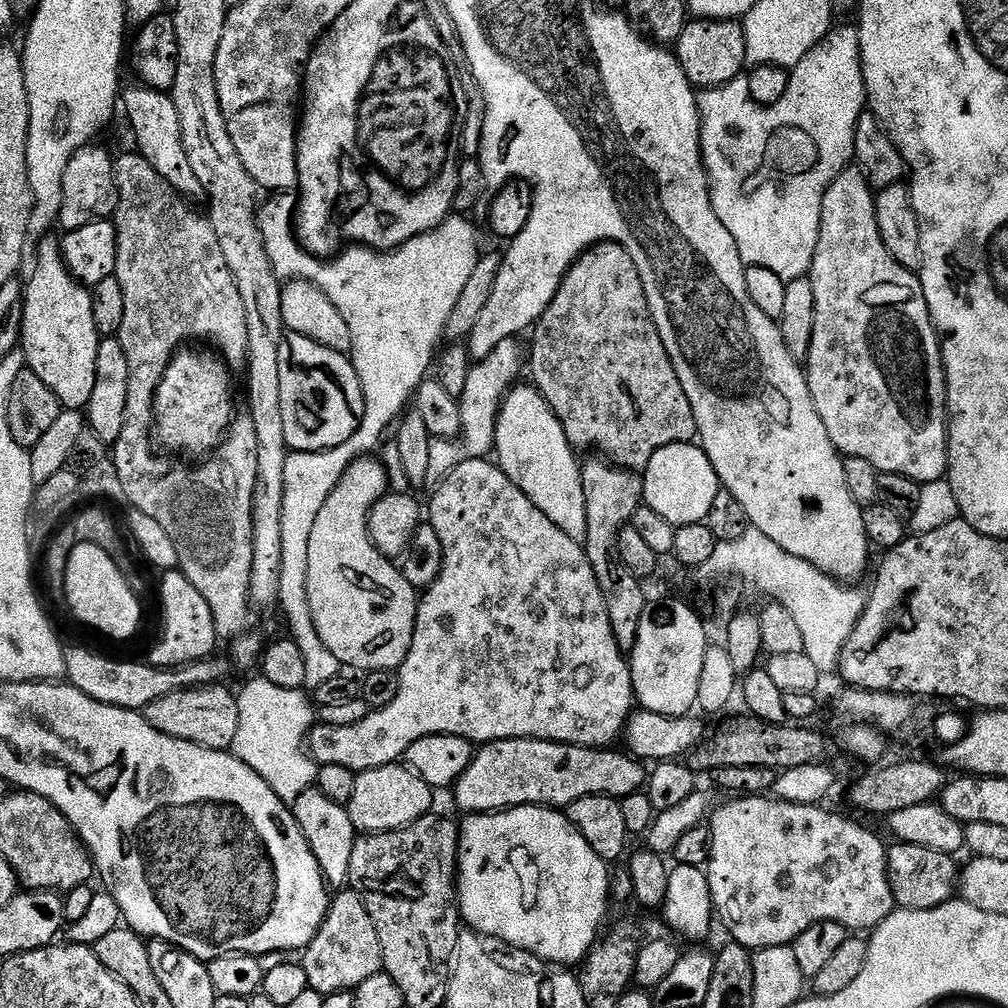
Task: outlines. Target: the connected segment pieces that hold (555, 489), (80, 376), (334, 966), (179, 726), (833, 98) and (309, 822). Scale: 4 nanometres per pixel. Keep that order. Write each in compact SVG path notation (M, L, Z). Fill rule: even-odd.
M516 386L505 395L496 413L495 459L500 468L562 534L583 541L586 534L586 498L582 494L581 461L562 430L562 422L535 387Z
M59 239L41 240L35 252L32 277L23 285L24 313L19 347L24 353L27 371L38 374L38 378L54 390L65 409L84 410L90 402L90 394L94 394L98 346L102 339L94 322L92 294L64 265Z
M340 890L331 897L318 934L314 934L307 948L303 949L302 963L308 987L325 997L354 989L383 969L378 930L374 930L374 922L357 892Z
M224 686L187 688L185 692L171 692L154 702L150 702L150 706L143 709L142 715L148 719L150 726L154 730L179 740L194 742L198 746L209 748L215 752L231 749L234 734L238 734L238 702L236 701L236 696L233 693L228 693Z
M852 26L833 27L828 37L791 69L786 94L769 108L763 108L750 98L748 78L744 74L718 88L706 88L699 93L700 153L704 155L712 209L722 226L730 230L730 238L734 238L745 265L774 270L785 282L811 273L820 233L822 198L828 185L853 163L856 123L865 108L860 39Z
M315 786L307 788L299 798L291 801L290 807L292 817L300 827L300 833L306 838L318 862L325 885L332 890L343 889L350 874L350 854L354 854L354 846L358 839L356 828L348 817L347 807L338 802L330 802L330 798L326 798Z

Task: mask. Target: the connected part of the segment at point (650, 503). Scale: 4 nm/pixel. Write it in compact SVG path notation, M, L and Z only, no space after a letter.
M695 443L671 444L658 450L658 454L650 458L642 475L644 504L654 510L654 514L662 514L666 522L677 526L707 521L710 506L722 491L720 479L710 458L704 453L704 449Z

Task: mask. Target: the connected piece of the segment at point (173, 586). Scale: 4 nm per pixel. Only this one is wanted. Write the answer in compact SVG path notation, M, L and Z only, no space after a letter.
M168 570L160 580L160 616L164 619L164 629L160 632L160 641L146 656L147 663L153 668L181 668L183 664L207 660L218 643L218 637L212 625L212 615L206 598L190 586L190 582L179 570Z

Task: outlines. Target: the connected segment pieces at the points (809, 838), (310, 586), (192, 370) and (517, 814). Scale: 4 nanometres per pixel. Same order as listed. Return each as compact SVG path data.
M771 795L741 796L739 798L728 798L720 809L713 811L710 816L710 827L712 829L712 841L710 842L710 858L706 865L706 875L710 894L712 895L712 906L717 921L724 923L724 928L729 932L735 943L749 950L762 948L773 948L774 946L791 946L810 926L818 922L838 922L843 928L855 930L855 928L868 928L874 930L887 916L896 908L896 899L890 890L888 881L888 854L886 844L883 844L874 833L860 824L851 824L843 820L836 812L827 812L824 806L814 804L791 804L785 800L778 800Z
M366 455L354 461L346 470L346 474L342 474L338 486L334 486L330 498L326 498L322 510L318 510L318 518L314 518L314 530L310 530L310 546L308 547L310 570L306 570L306 594L308 595L308 602L310 604L310 614L314 618L314 626L318 630L318 638L322 638L322 642L326 642L326 647L330 650L330 654L334 654L334 658L338 658L341 666L345 669L357 668L360 674L390 672L399 669L400 665L404 663L404 659L410 650L412 639L414 638L416 606L418 603L418 590L414 586L410 586L410 582L406 582L403 571L393 561L389 560L388 557L381 554L374 547L372 539L368 534L368 515L370 514L370 510L383 498L390 488L390 485L388 485L387 470L378 461L372 459L376 458Z
M192 348L177 351L156 388L156 403L152 405L154 440L172 452L204 458L219 448L232 427L232 380L223 359L211 351L195 352Z
M527 804L526 806L518 806L517 808L506 808L503 812L482 812L479 814L468 814L463 817L462 823L459 825L460 829L460 847L458 849L458 875L456 876L456 895L458 897L458 903L460 906L460 915L463 923L467 925L471 931L479 934L481 937L489 938L493 936L496 940L505 940L512 948L521 948L524 952L529 952L532 956L537 956L540 960L545 960L548 964L556 964L552 966L573 966L579 965L588 956L589 950L596 945L598 937L601 935L602 929L605 927L604 919L608 916L608 892L613 891L614 884L610 879L610 872L608 876L609 865L598 854L594 854L594 850L590 850L590 842L586 842L586 838L582 838L582 834L578 834L578 830L572 823L569 822L567 815L563 811L555 808L546 808L539 804Z

